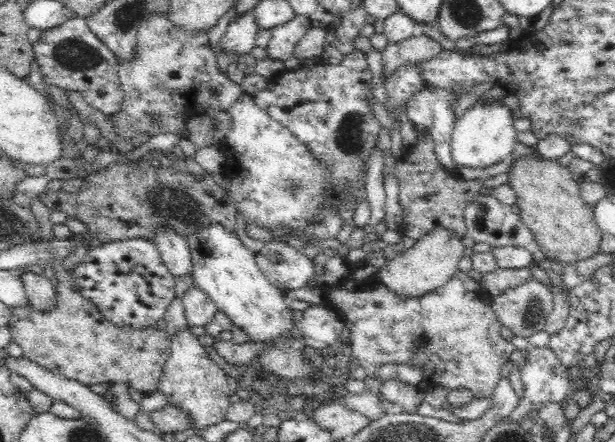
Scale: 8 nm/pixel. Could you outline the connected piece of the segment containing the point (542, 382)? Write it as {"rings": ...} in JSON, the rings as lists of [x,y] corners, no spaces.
{"rings":[[[529,346],[527,349],[526,363],[519,371],[521,373],[521,382],[523,389],[523,397],[520,397],[517,407],[509,415],[510,419],[520,421],[522,424],[527,424],[527,413],[530,409],[536,409],[539,411],[540,407],[544,407],[546,403],[552,403],[552,401],[562,402],[570,391],[570,382],[568,378],[568,367],[562,365],[559,359],[555,356],[555,353],[548,348],[536,348]]]}

